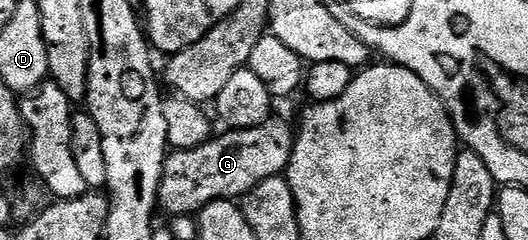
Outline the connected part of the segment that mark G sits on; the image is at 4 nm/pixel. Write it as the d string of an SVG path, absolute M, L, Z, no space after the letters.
M273 116L262 124L254 124L254 128L225 129L220 133L193 150L172 150L164 159L158 206L168 216L196 216L212 202L243 199L262 180L279 178L287 171L296 135L293 123L291 126L286 119Z

